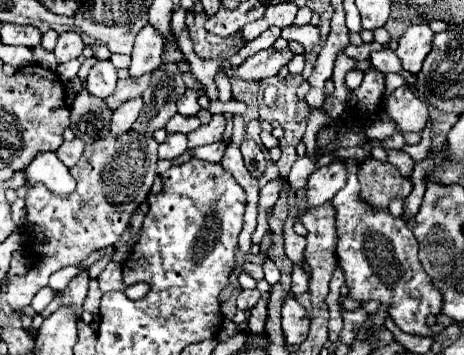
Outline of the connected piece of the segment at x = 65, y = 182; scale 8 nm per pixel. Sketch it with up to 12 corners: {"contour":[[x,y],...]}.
{"contour":[[56,152],[36,154],[22,172],[28,190],[44,184],[58,198],[76,190],[76,180]]}

